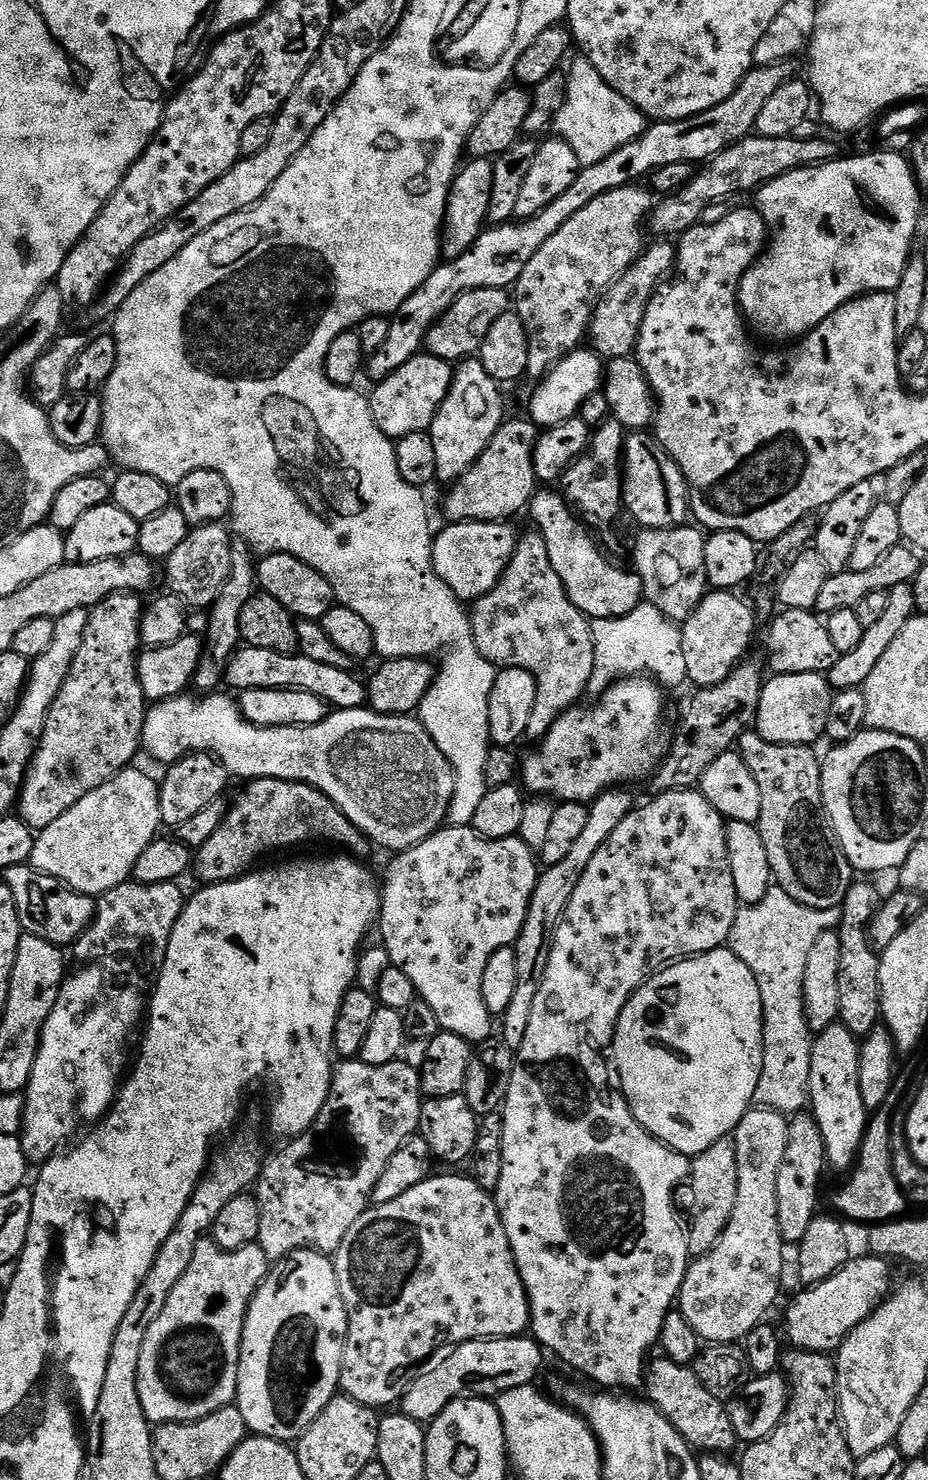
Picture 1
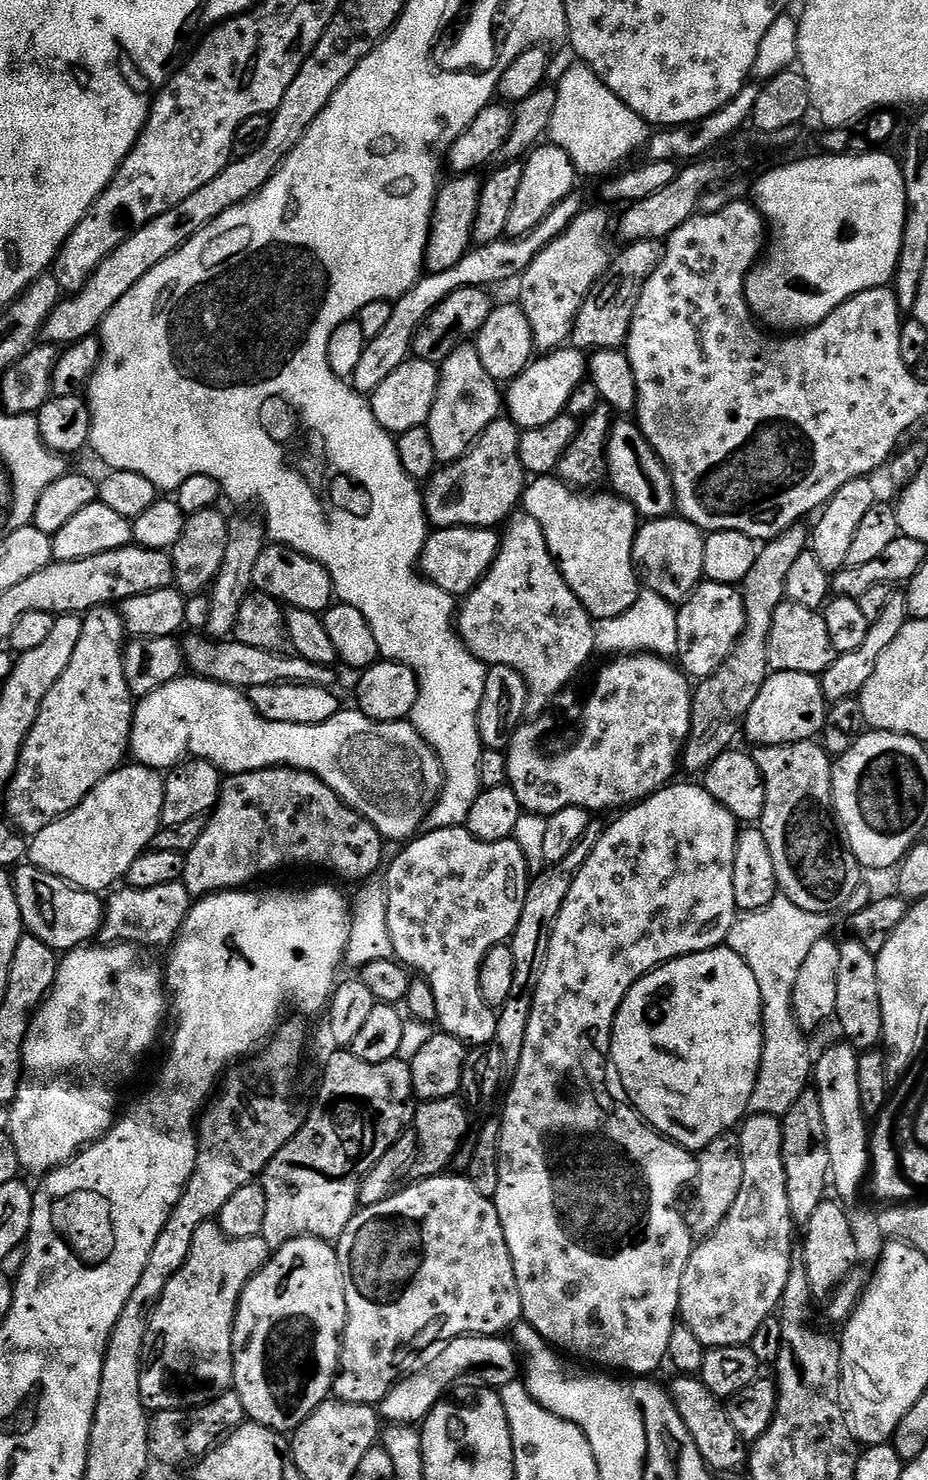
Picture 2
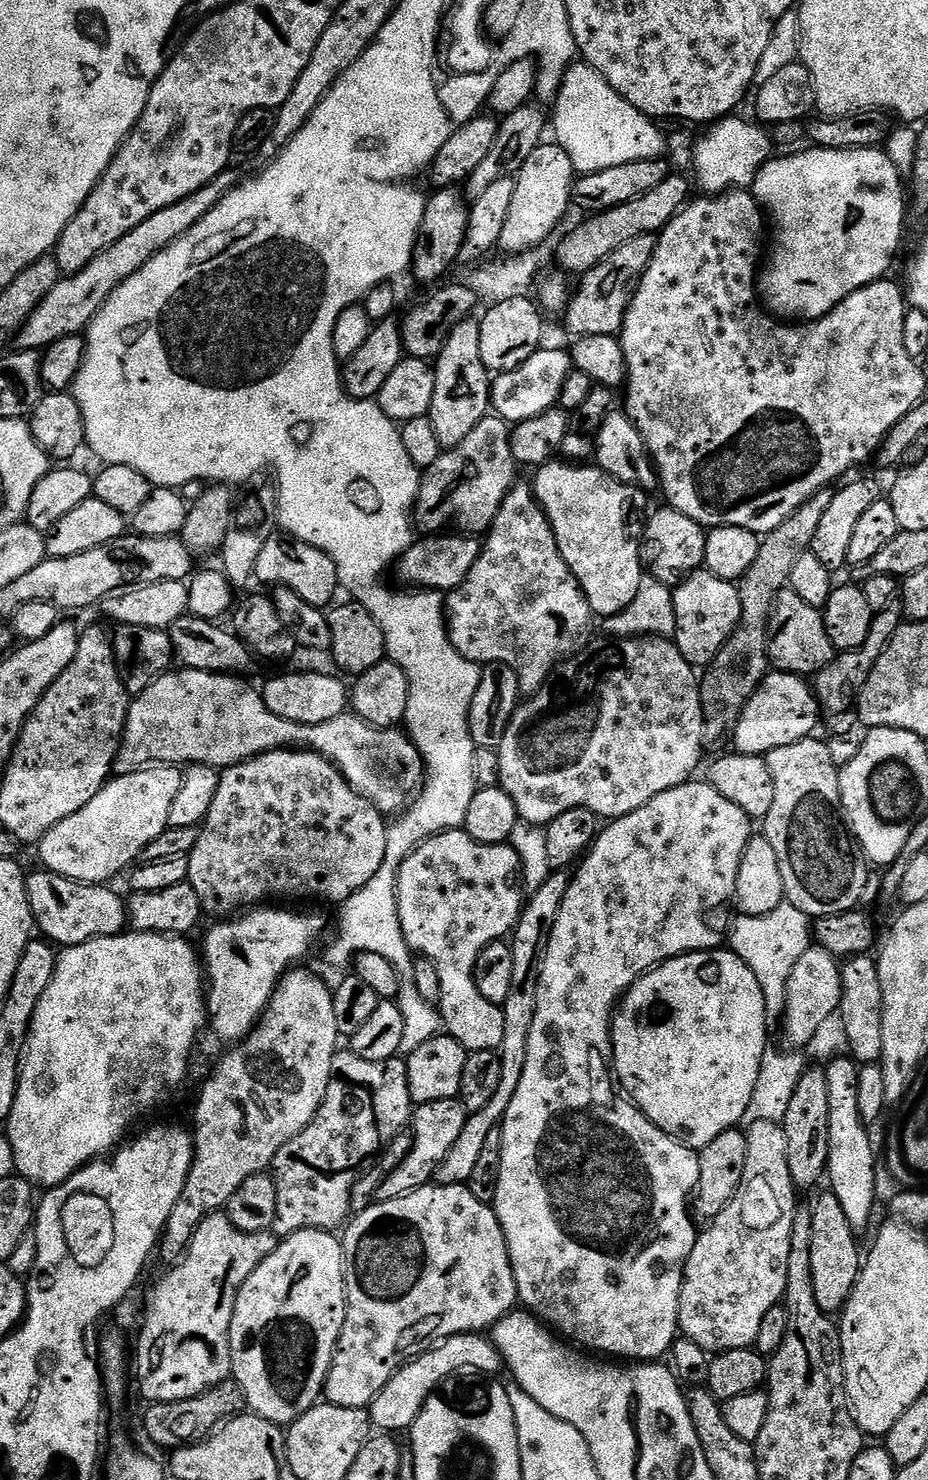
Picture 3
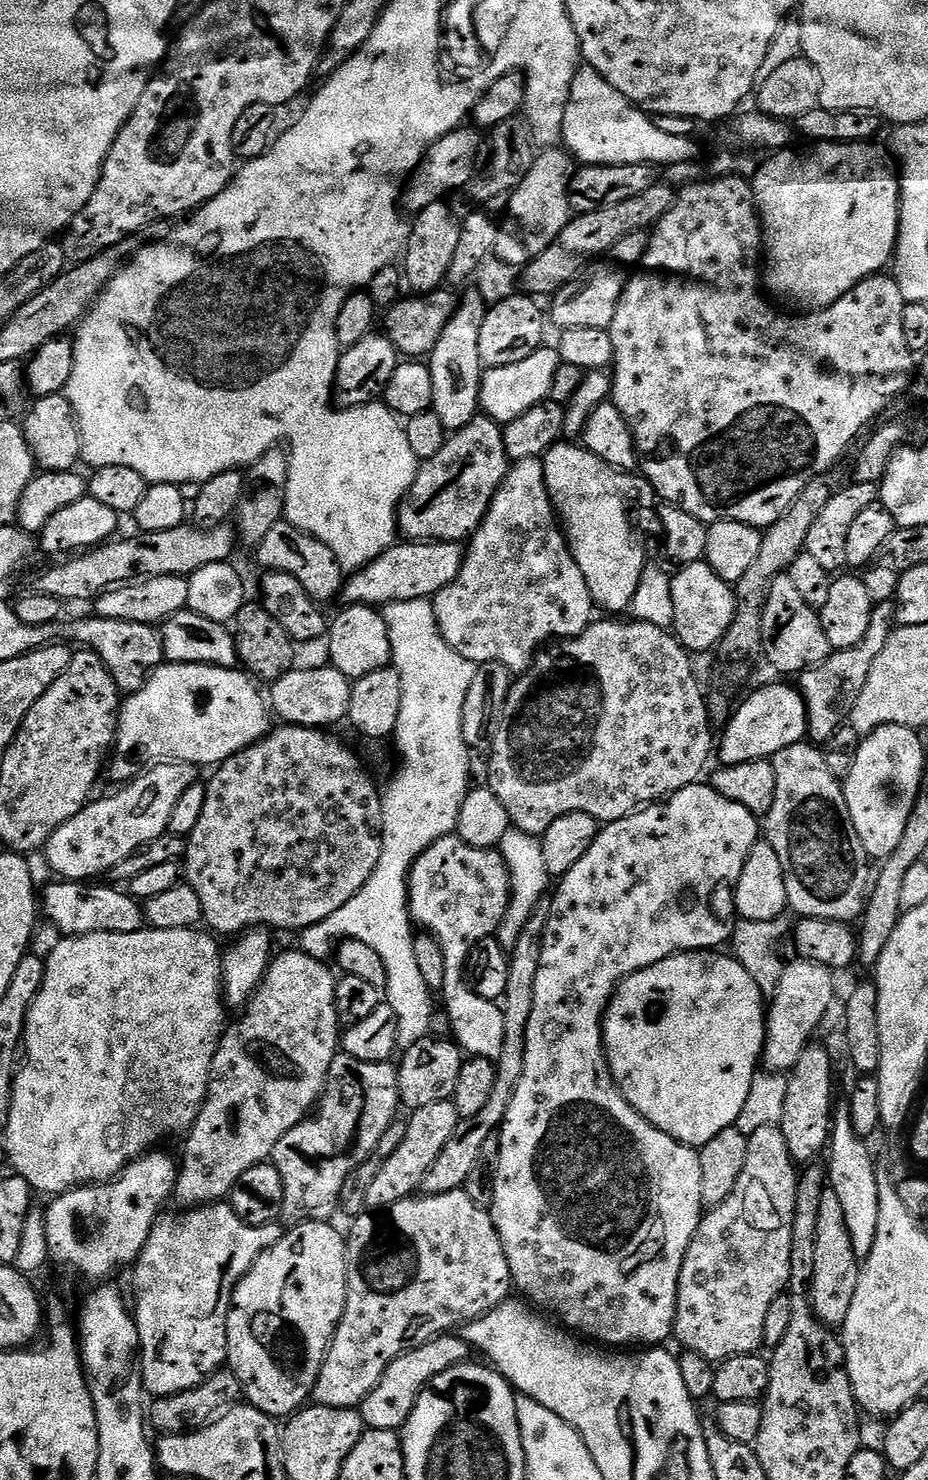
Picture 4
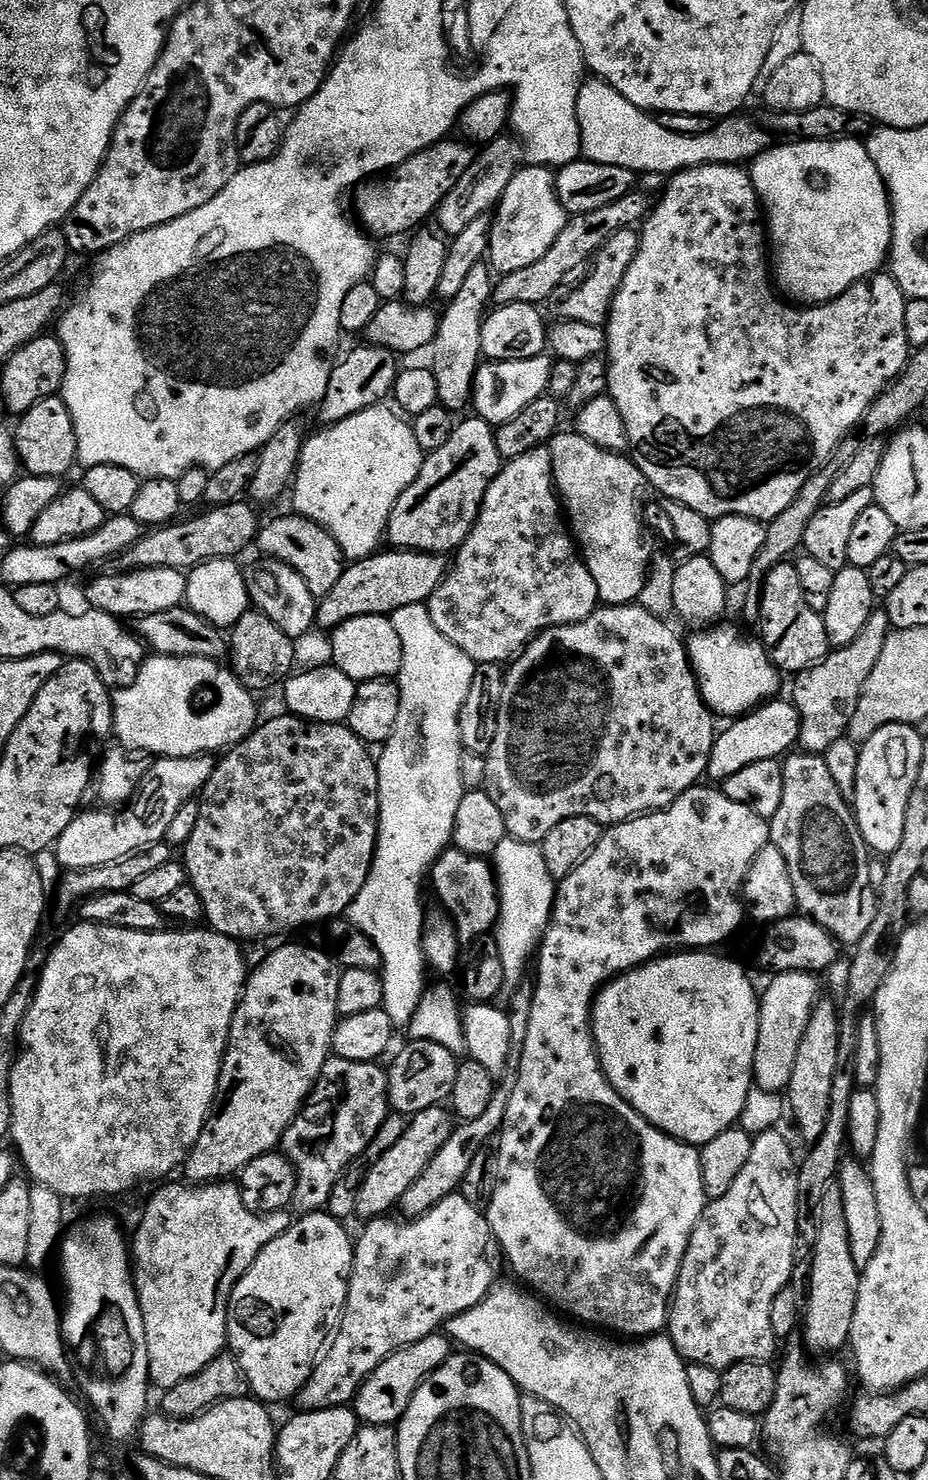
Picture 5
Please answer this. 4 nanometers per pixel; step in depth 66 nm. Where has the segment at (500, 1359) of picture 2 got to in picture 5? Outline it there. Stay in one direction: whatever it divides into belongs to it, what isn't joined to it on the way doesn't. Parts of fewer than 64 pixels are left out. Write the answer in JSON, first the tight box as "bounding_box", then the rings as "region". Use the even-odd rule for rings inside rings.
{"bounding_box":[354,1334,454,1425],"region":[[[433,1334],[422,1338],[417,1344],[406,1346],[390,1358],[386,1358],[377,1368],[362,1382],[360,1389],[356,1391],[354,1411],[356,1419],[361,1425],[365,1424],[391,1424],[399,1425],[400,1420],[406,1414],[418,1386],[438,1366],[442,1366],[454,1351],[454,1344],[447,1335]]]}

